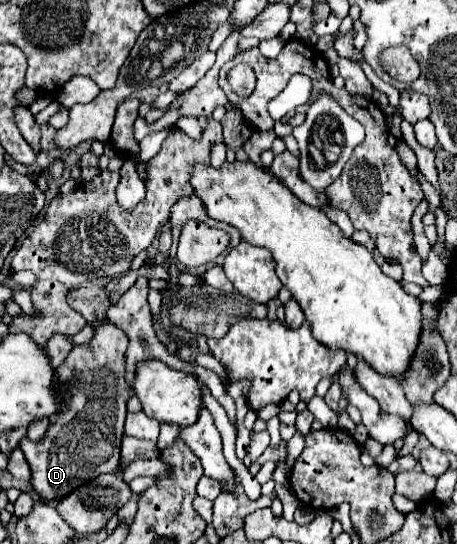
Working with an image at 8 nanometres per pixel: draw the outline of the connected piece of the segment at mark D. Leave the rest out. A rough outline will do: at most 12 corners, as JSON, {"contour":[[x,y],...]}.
{"contour":[[104,322],[54,370],[64,406],[20,450],[58,502],[120,474],[128,336]]}

